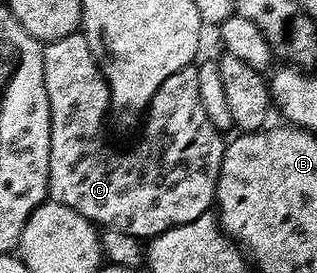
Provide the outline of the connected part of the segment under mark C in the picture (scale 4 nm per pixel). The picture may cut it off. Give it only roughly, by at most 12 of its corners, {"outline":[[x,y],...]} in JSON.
{"outline":[[47,41],[51,200],[151,238],[213,207],[226,143],[198,67],[100,160],[102,77]]}

